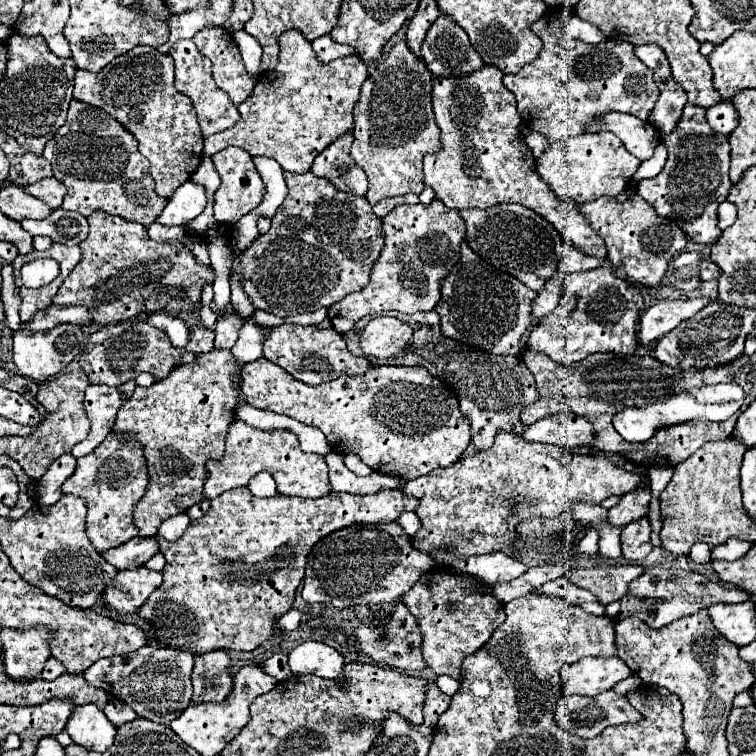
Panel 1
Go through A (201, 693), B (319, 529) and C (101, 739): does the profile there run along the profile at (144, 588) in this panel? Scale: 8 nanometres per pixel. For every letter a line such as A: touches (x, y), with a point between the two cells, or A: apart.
A: apart
B: touches (152, 592)
C: apart

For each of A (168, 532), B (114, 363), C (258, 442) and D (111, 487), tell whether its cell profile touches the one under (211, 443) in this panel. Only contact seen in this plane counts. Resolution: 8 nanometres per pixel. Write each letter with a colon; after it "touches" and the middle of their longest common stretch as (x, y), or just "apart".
A: touches (167, 518)
B: touches (167, 373)
C: touches (214, 458)
D: touches (147, 474)

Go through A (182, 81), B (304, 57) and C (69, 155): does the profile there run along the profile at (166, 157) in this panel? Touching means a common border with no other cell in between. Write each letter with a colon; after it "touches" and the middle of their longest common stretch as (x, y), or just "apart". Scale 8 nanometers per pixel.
A: touches (186, 95)
B: touches (202, 146)
C: touches (133, 138)

